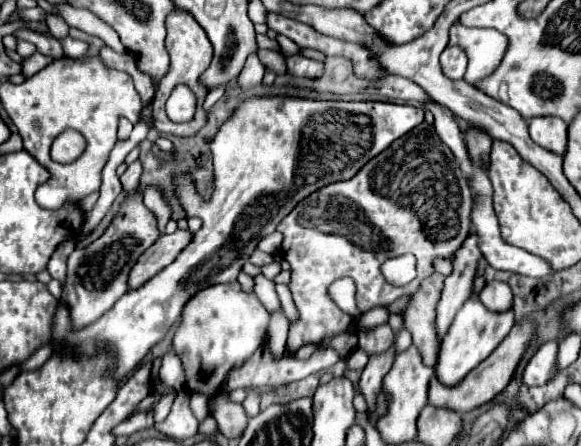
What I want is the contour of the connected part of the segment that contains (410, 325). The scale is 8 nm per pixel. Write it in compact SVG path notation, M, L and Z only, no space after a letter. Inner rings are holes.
M431 274L429 278L425 278L421 288L415 294L411 294L411 302L403 312L405 328L413 334L413 344L419 348L423 362L431 368L437 366L439 354L439 338L435 330L437 316L435 306L441 296L443 280L445 276L441 274Z

